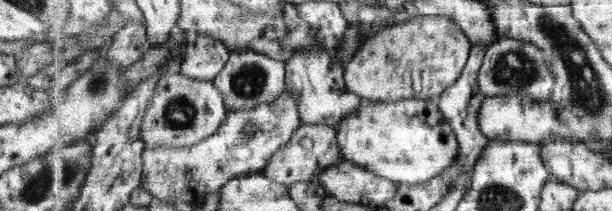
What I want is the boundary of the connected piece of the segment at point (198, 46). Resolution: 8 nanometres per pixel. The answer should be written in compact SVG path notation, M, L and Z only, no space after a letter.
M199 33L186 52L180 73L201 81L214 81L230 59L230 49L207 33Z

